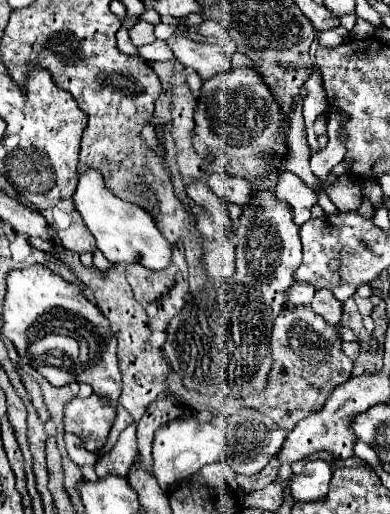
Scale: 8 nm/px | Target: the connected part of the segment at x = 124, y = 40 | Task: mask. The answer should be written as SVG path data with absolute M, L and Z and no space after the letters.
M122 25L122 27L120 27L120 31L116 33L118 47L120 47L120 51L122 51L122 53L126 53L126 55L136 55L136 57L138 57L138 47L132 43L132 39L130 39L130 35L128 35L128 29L130 29L130 27Z

